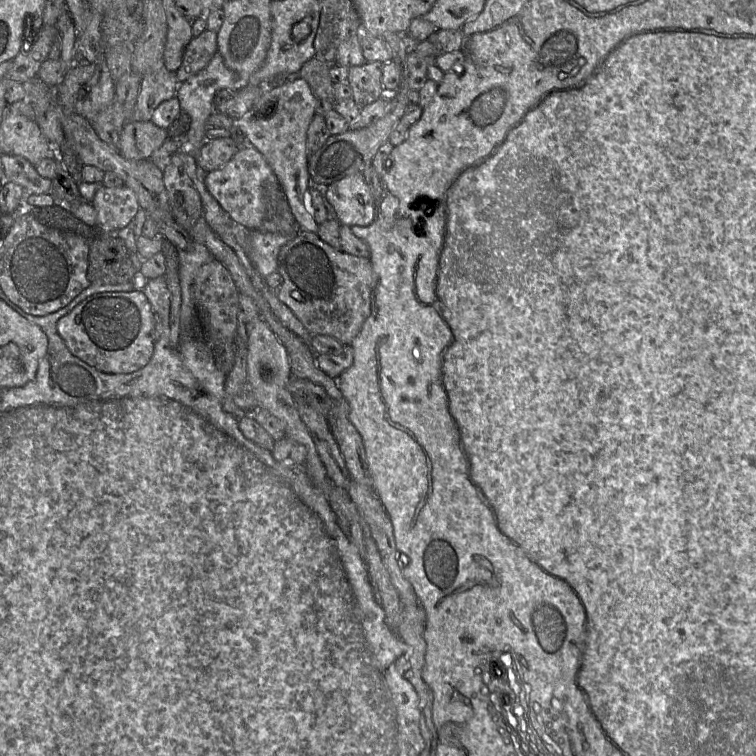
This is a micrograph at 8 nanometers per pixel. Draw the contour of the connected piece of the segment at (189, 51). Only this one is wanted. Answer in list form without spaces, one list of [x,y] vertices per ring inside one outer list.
[[[206,29],[185,48],[181,66],[175,72],[178,84],[203,70],[217,53],[217,33]]]

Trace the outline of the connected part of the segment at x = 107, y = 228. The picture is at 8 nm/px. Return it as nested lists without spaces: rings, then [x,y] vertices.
[[[99,185],[91,205],[97,211],[97,233],[115,233],[126,227],[140,209],[134,191],[126,185],[106,187]]]

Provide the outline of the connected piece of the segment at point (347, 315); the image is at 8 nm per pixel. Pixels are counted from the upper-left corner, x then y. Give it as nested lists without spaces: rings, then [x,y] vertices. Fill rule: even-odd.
[[[301,230],[281,247],[277,258],[277,263],[277,272],[282,277],[282,283],[279,289],[275,291],[276,296],[294,313],[298,320],[307,329],[310,336],[318,334],[328,335],[339,340],[343,345],[350,346],[354,339],[358,336],[365,320],[368,318],[371,312],[371,289],[374,281],[374,272],[370,260],[368,258],[348,254],[346,252],[343,252],[341,249],[335,249],[328,243],[321,240],[315,233]]]

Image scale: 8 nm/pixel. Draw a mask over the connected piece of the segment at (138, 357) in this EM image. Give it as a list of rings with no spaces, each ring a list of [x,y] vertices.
[[[142,290],[95,293],[57,322],[57,332],[69,351],[105,373],[131,373],[144,367],[154,350],[155,312]]]

